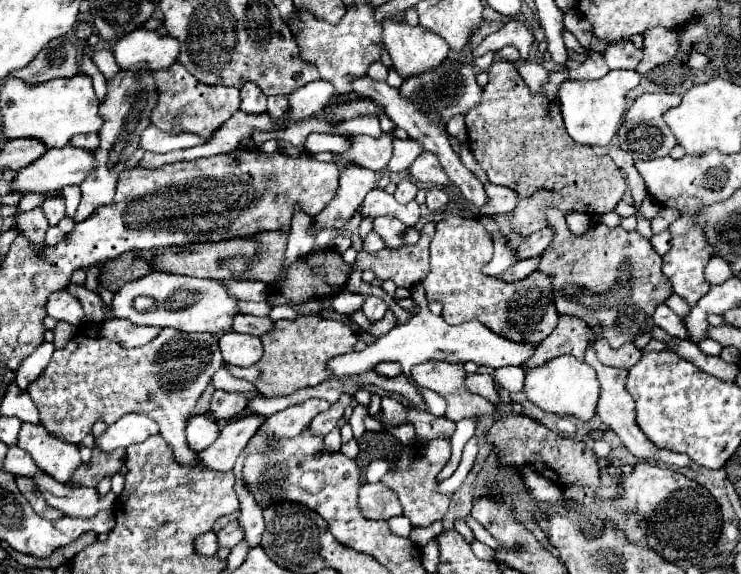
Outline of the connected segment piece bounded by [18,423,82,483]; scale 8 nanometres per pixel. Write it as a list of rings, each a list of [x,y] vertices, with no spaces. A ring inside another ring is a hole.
[[[24,423],[18,447],[28,451],[36,465],[58,483],[68,483],[74,471],[82,465],[76,445],[64,445],[62,441],[56,441],[56,437],[48,437],[48,433],[44,433],[44,425]]]

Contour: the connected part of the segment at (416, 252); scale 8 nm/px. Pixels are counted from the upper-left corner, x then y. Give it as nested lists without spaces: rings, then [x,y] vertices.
[[[426,225],[422,229],[420,241],[416,245],[408,245],[408,247],[398,249],[398,251],[390,251],[390,249],[382,249],[378,253],[360,251],[354,269],[370,269],[370,271],[376,273],[376,279],[392,279],[398,287],[410,289],[416,281],[422,281],[428,275],[428,269],[430,269],[428,247],[430,247],[430,241],[432,241],[432,233],[434,233],[434,225]]]

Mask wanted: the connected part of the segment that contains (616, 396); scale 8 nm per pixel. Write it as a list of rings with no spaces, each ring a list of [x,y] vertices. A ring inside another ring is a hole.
[[[588,347],[588,353],[584,357],[584,361],[596,369],[598,373],[598,381],[602,385],[602,393],[600,393],[600,409],[598,409],[598,417],[600,421],[610,427],[620,439],[622,443],[626,445],[626,449],[640,457],[640,459],[654,459],[654,461],[660,461],[660,463],[666,463],[670,467],[686,467],[690,465],[690,457],[684,457],[684,455],[678,455],[678,453],[672,453],[668,449],[658,449],[652,441],[648,441],[648,437],[644,433],[640,433],[640,427],[636,423],[636,411],[634,411],[634,399],[628,395],[626,391],[626,371],[622,369],[614,369],[614,367],[606,367],[598,361],[596,357],[596,351],[592,347]]]

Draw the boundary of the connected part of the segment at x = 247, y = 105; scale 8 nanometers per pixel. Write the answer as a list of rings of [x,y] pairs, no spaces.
[[[242,85],[242,105],[240,111],[248,113],[248,115],[262,115],[266,113],[266,95],[260,93],[258,85]]]

